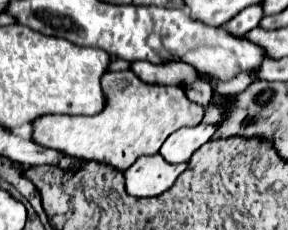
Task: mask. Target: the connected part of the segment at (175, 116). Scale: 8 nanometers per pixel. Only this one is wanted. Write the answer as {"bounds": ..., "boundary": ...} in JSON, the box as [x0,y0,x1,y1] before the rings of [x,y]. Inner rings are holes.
{"bounds":[31,70,205,170],"boundary":[[[129,70],[125,72],[107,72],[101,78],[105,92],[105,110],[95,116],[41,116],[35,118],[31,138],[39,146],[57,150],[65,156],[77,160],[95,160],[113,166],[115,170],[127,170],[139,156],[157,154],[163,142],[179,128],[199,126],[205,114],[205,108],[187,100],[179,86],[157,86],[145,84]],[[115,80],[129,80],[125,90],[115,86]]]}

